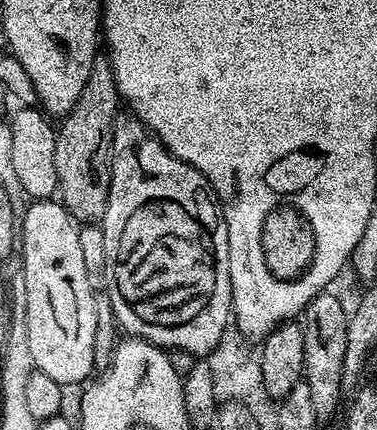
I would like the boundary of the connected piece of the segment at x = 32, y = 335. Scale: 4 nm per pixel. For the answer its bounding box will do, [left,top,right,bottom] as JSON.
[21,198,97,386]

